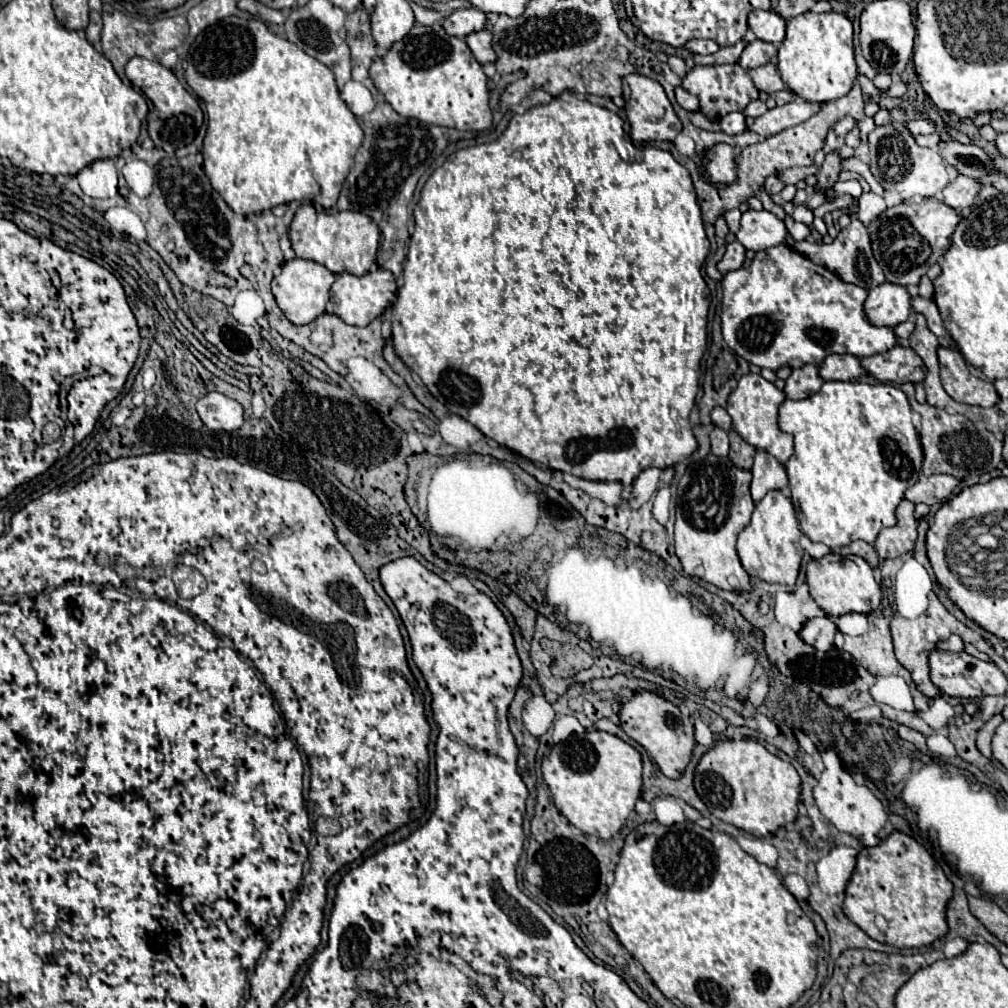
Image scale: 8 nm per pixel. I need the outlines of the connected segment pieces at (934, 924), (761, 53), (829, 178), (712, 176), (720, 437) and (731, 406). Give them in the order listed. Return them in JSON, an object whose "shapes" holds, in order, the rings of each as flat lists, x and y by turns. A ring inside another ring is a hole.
{"shapes":[[[893,831,883,843,863,847,859,851,855,871,845,889,843,913,875,941,889,943,899,949,919,949,947,935,945,909,951,895,951,881,927,849,913,837],[875,915,883,915,887,919,885,933,875,927]],[[755,39,753,43,747,43,747,47,741,53,739,65,743,69,755,69,759,65,765,65,777,57,777,47,773,43,765,43]],[[837,151,827,153,827,155,825,155,825,163,823,163,823,167,821,167,821,173,817,175,819,181,817,181,815,189,819,189,819,191,823,193,827,187,835,185,839,173,841,173,841,155,839,155]],[[715,145,703,159,707,173,705,179,711,183,731,183,737,179,735,157,739,151,731,145]],[[713,429,709,433,709,439,711,439,711,453,713,455,719,455,719,457,725,457,727,451,729,451,729,437,723,429]],[[743,375,737,383,737,387,733,389,733,393,727,399,727,413,731,415,731,423,733,429,737,431,737,435,747,441,749,445,753,445,755,449,761,449,769,455,773,455,779,463,787,463,789,457,793,455,793,439,791,435,783,433,777,425,777,411,779,405,785,401,785,393,781,389,777,389,773,383,765,381,761,375]]]}

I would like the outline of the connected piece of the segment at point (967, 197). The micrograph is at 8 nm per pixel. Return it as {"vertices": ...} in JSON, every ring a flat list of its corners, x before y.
{"vertices":[[955,177,945,189,943,189,943,203,949,205,951,209,965,209,973,205,981,185,969,177]]}

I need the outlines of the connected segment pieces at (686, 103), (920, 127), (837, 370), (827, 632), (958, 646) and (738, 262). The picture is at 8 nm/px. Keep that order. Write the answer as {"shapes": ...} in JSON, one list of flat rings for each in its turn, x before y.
{"shapes":[[[677,87,675,89,675,95,677,95,677,103,685,109,685,111,699,111,699,99,691,93,687,93,685,89]],[[915,119,915,121,905,121,905,125,907,125,907,129,909,129,909,133,913,133,913,135,931,135,931,133,935,133,935,123,933,121,929,121,929,119]],[[827,355,819,365,819,377,823,381,853,381,865,375,861,363,853,355]],[[815,617,803,625,803,629,799,631,799,637,807,645,815,647,817,651,829,651,833,649,835,633,837,633,837,627,829,617]],[[951,635,945,641,937,645,937,649,947,649,947,651,961,651,963,649,963,639,959,635]],[[733,241,727,245,727,251,723,255,723,259,717,263,717,269,721,275,729,273,729,271,735,271,743,265,745,261,745,247,739,243,739,241]]]}

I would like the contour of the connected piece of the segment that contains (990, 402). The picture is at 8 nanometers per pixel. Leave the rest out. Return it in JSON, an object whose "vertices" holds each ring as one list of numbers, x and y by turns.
{"vertices":[[937,349,939,367,941,367,941,381,943,389,959,403,979,405,979,407,993,407,999,399,991,381,981,381,979,377,971,375,963,355,957,349]]}

